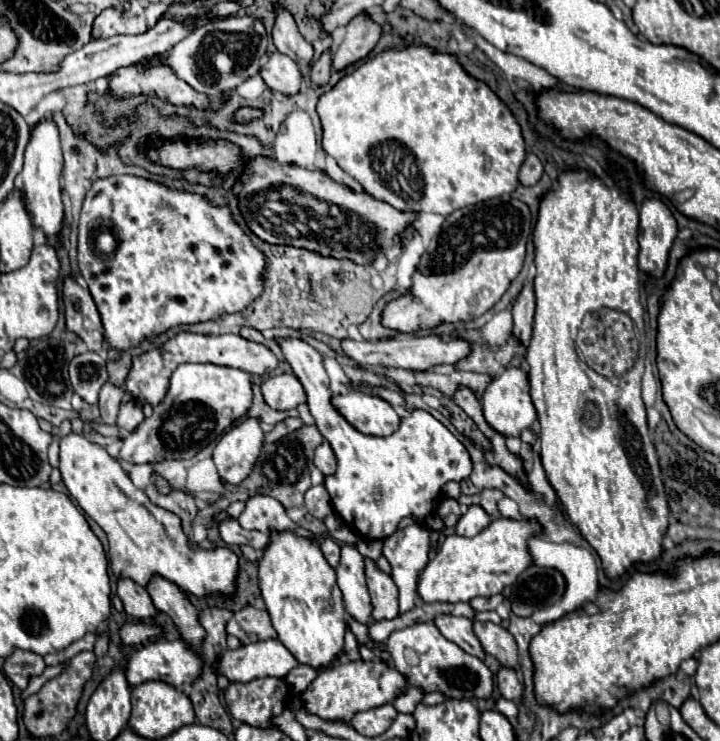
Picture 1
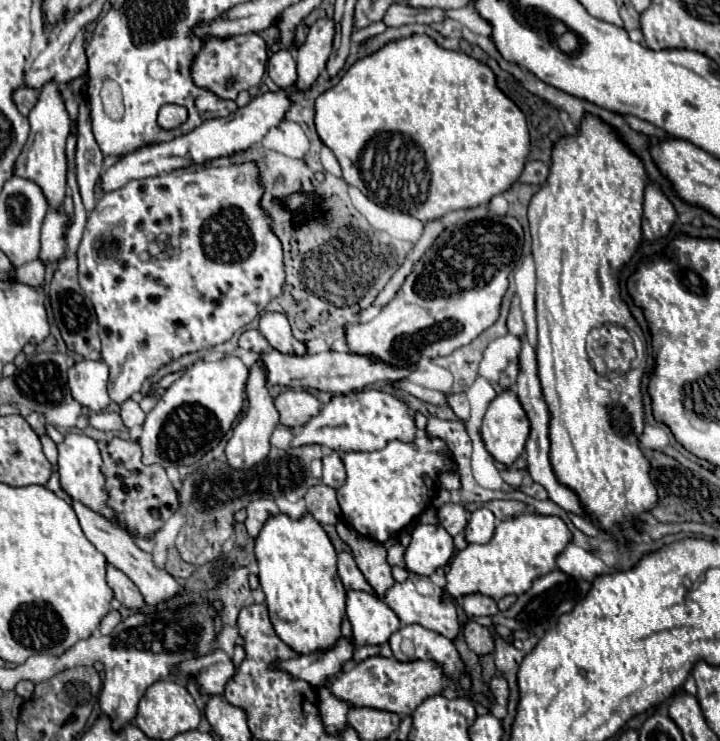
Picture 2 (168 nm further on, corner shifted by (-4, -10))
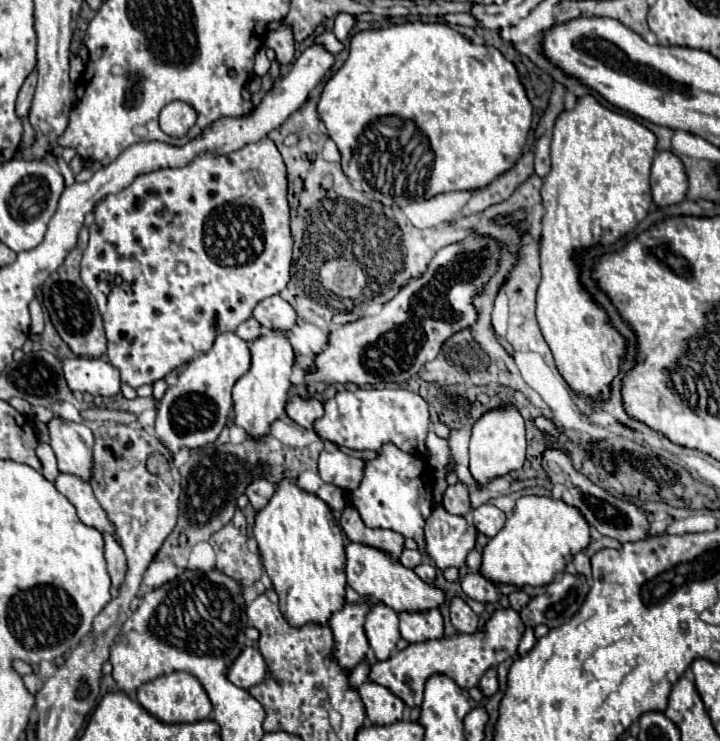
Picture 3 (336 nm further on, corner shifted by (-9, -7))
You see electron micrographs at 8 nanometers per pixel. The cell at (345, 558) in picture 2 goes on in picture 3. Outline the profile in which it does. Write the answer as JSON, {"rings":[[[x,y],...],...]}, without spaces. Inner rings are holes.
{"rings":[[[348,543],[346,577],[348,577],[348,585],[354,591],[358,591],[364,597],[376,599],[384,605],[390,605],[394,611],[426,611],[426,609],[434,609],[438,603],[444,601],[442,589],[424,583],[412,569],[392,559],[390,553],[364,543]]]}

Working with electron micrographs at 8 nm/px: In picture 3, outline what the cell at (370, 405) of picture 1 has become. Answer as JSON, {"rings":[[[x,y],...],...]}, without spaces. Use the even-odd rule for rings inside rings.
{"rings":[[[356,389],[338,391],[324,405],[326,413],[314,423],[316,433],[336,445],[354,451],[378,451],[386,443],[394,443],[400,451],[420,455],[426,449],[430,429],[430,411],[426,401],[408,389]]]}

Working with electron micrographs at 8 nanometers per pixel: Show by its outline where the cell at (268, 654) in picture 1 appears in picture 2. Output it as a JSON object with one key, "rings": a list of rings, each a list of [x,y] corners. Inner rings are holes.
{"rings":[[[341,638],[327,652],[297,656],[289,660],[275,660],[271,668],[289,674],[293,680],[305,680],[311,686],[317,686],[321,684],[321,680],[325,680],[325,676],[333,676],[333,672],[337,672],[337,668],[341,668],[341,664],[349,660],[349,656],[353,656],[353,644]]]}

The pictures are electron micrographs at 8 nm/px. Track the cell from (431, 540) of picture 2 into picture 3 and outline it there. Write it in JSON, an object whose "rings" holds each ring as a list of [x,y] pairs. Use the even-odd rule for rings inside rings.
{"rings":[[[436,505],[432,509],[432,515],[426,519],[426,551],[428,557],[436,563],[438,569],[448,569],[448,567],[464,567],[468,553],[476,545],[476,529],[466,523],[464,517],[448,513],[442,505]]]}

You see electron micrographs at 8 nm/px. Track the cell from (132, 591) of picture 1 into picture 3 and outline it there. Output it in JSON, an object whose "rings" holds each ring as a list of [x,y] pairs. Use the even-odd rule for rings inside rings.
{"rings":[[[104,533],[106,541],[106,563],[108,563],[108,573],[112,577],[112,585],[118,587],[122,579],[126,577],[126,555],[120,547],[120,543],[114,539],[114,535]]]}

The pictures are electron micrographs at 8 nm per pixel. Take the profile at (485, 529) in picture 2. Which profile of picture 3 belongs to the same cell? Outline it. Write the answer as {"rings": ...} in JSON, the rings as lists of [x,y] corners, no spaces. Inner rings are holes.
{"rings":[[[486,503],[486,505],[476,507],[472,519],[474,519],[474,527],[476,527],[480,533],[488,535],[488,537],[494,537],[494,535],[504,527],[504,523],[506,523],[504,511],[500,511],[500,509],[494,507],[492,503]]]}

